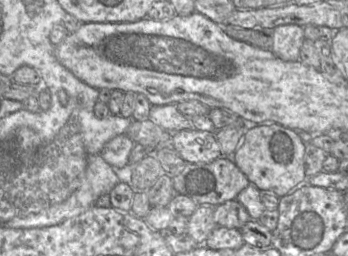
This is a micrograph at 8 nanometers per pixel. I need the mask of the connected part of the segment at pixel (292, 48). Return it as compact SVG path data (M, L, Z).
M295 24L280 25L273 29L271 51L283 61L298 61L304 40L303 27Z

